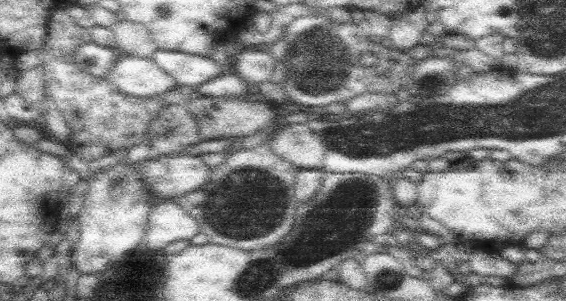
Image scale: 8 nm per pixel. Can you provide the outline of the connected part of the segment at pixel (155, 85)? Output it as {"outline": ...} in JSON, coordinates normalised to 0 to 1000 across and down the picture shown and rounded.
{"outline":[[[208,186],[189,262],[219,312],[244,326],[276,326],[314,286],[309,259],[283,226],[269,189]]]}

